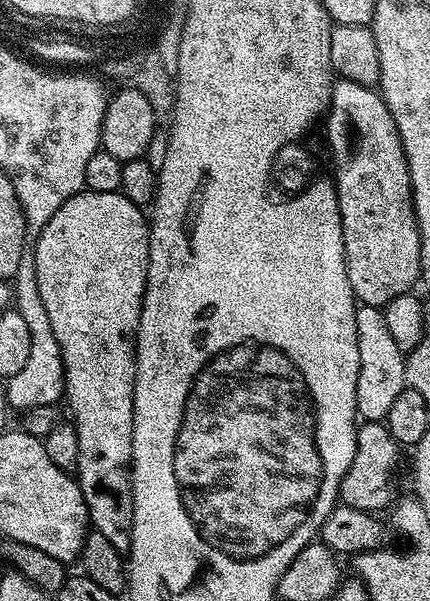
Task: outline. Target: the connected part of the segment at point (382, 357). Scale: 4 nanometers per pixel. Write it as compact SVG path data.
M360 304L356 310L358 330L358 390L356 411L364 422L384 422L390 414L390 406L406 387L404 362L406 353L394 342L390 329L386 327L383 311L373 304Z

